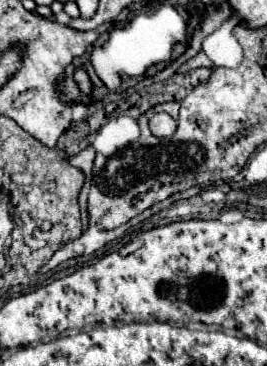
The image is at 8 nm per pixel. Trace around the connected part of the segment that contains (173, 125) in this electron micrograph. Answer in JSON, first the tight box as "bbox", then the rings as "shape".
{"bbox":[149,113,177,137],"shape":[[[155,113],[149,119],[149,129],[155,137],[171,137],[177,129],[177,121],[167,113]]]}

